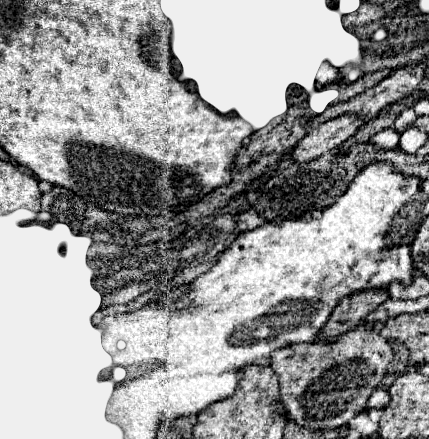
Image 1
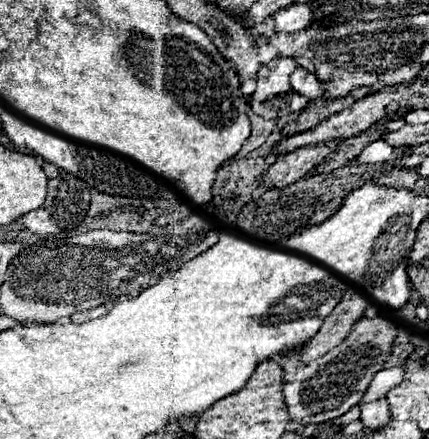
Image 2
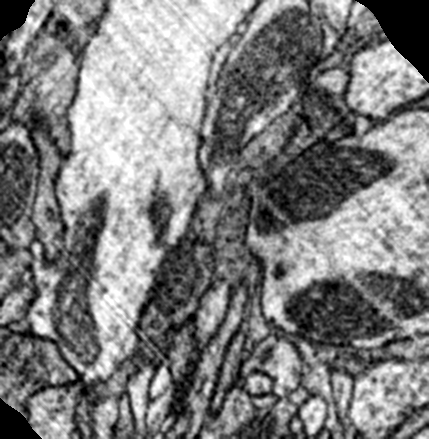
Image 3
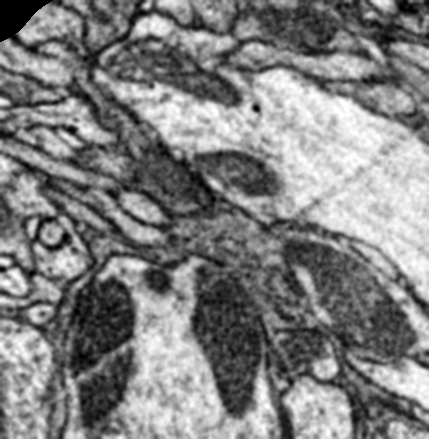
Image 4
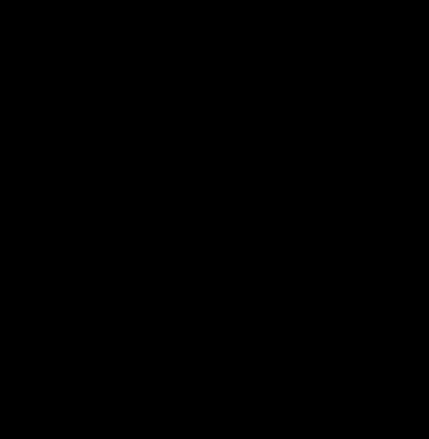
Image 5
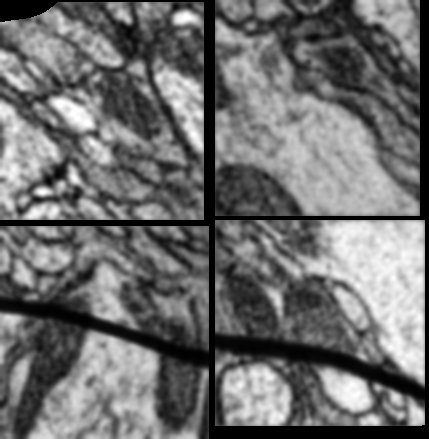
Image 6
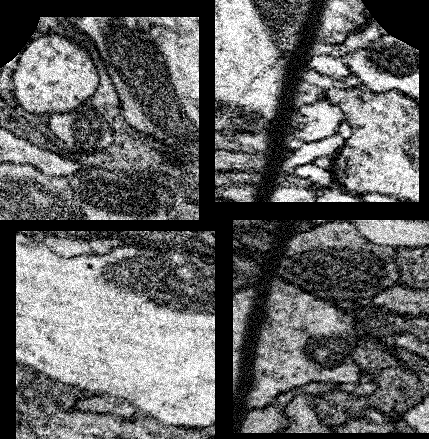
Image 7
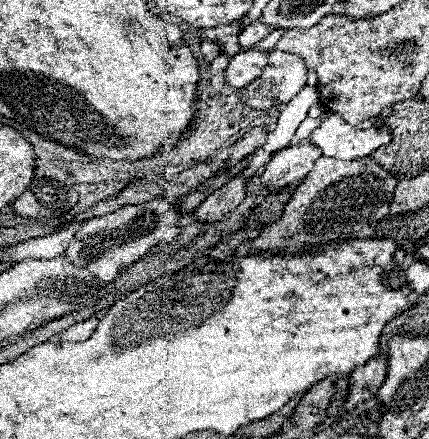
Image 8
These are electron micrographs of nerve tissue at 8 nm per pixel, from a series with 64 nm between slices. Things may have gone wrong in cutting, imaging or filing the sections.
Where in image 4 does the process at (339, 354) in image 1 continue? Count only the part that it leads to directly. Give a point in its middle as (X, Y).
(309, 25)

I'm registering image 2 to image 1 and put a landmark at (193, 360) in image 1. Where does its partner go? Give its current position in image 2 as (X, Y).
(199, 348)

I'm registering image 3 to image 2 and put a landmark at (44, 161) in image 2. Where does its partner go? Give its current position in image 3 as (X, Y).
(369, 122)

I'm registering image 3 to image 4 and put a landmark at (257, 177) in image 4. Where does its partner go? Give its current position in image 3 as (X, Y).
(164, 186)

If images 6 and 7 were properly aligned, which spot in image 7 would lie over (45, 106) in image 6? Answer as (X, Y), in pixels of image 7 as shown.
(420, 224)

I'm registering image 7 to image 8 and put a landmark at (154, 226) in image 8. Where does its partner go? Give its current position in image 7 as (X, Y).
(155, 210)

